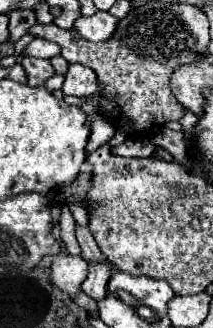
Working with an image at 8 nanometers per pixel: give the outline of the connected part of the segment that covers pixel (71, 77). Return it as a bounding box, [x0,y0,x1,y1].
[61,65,99,97]

